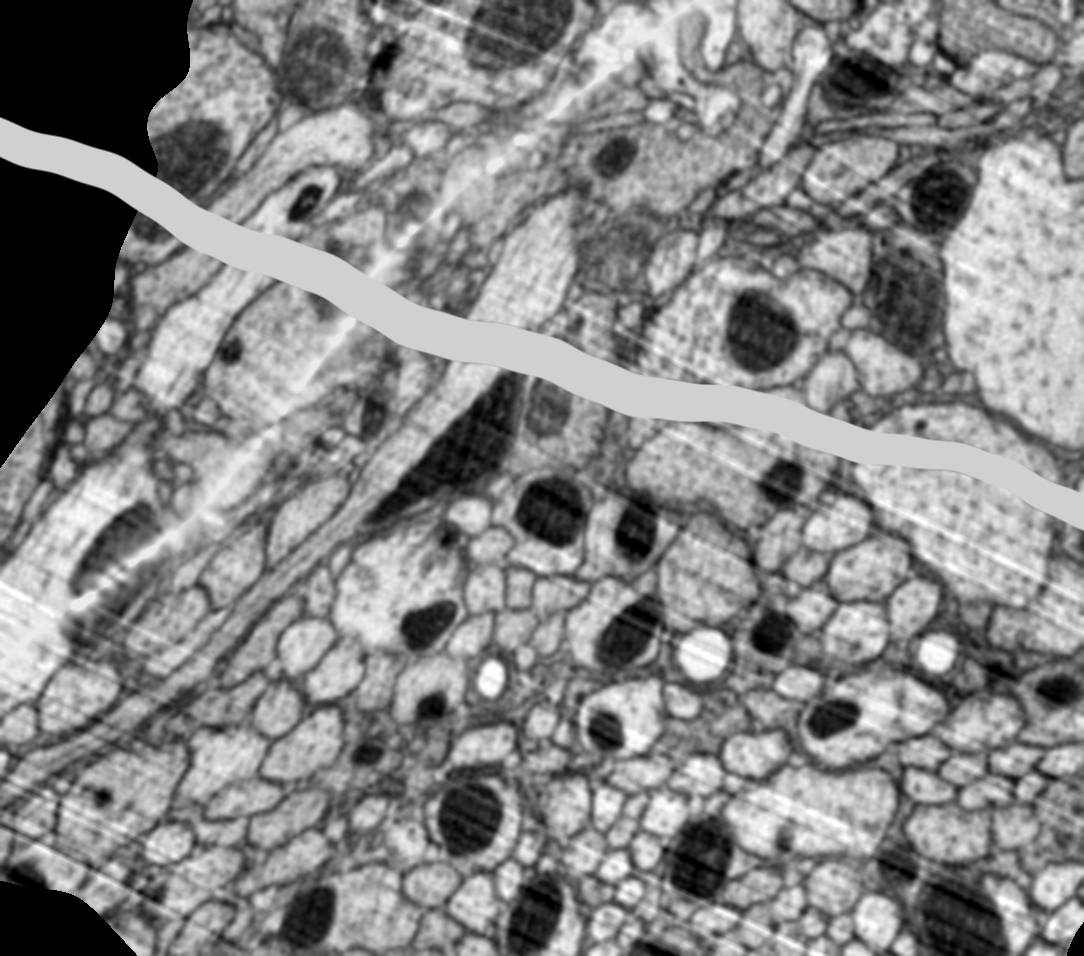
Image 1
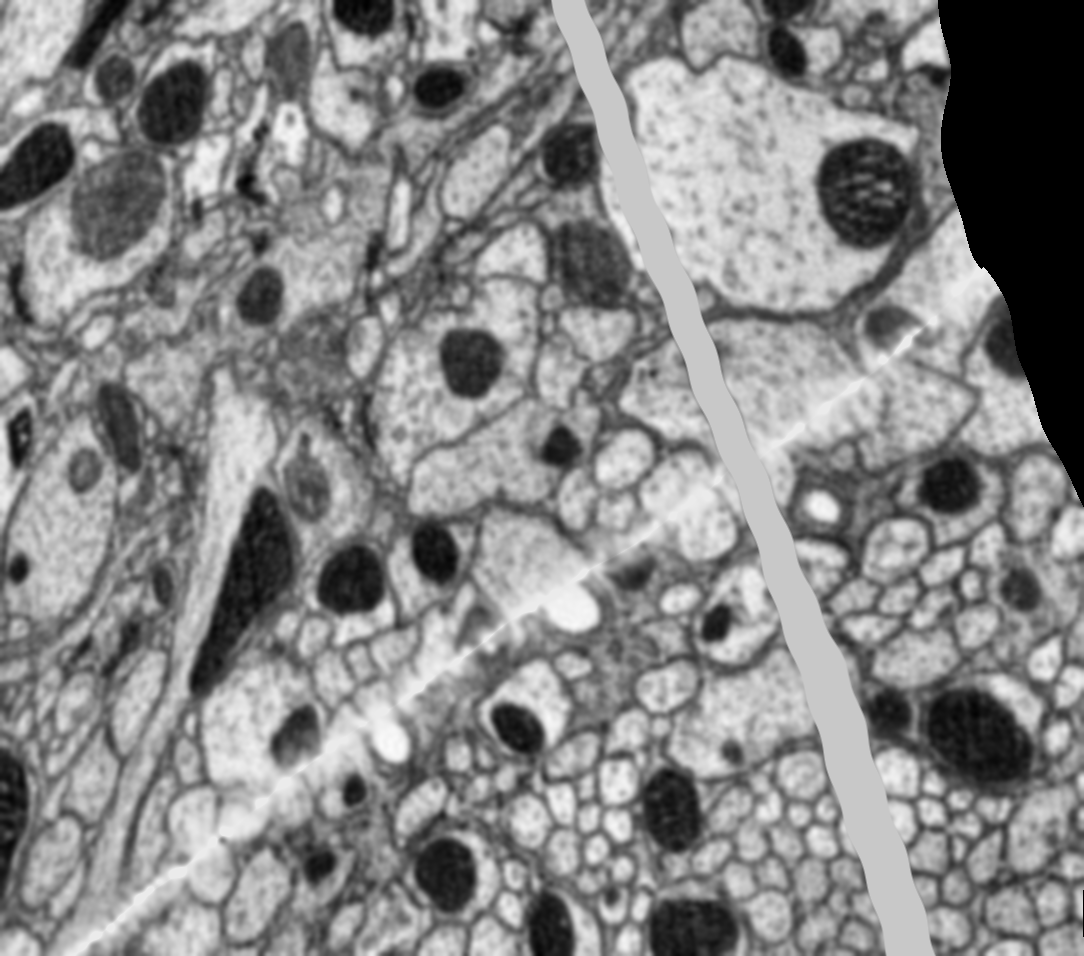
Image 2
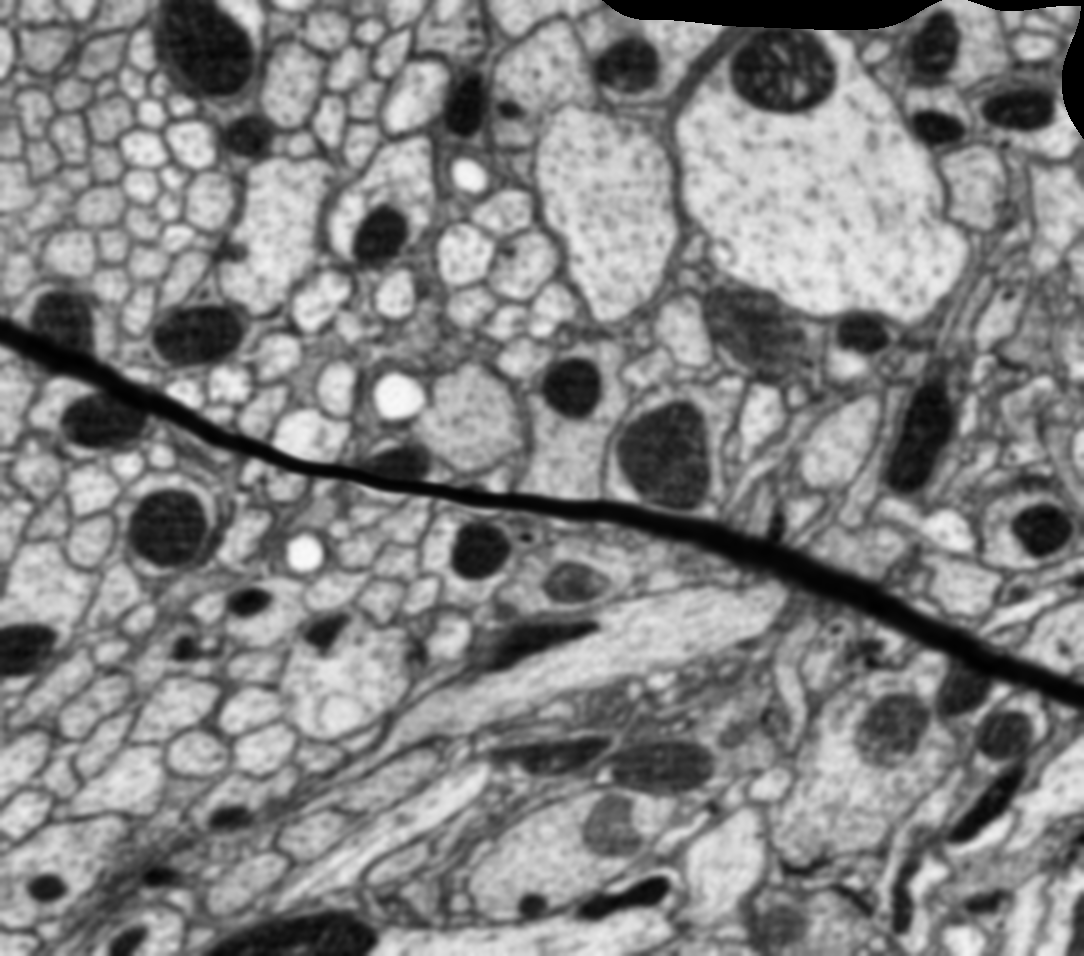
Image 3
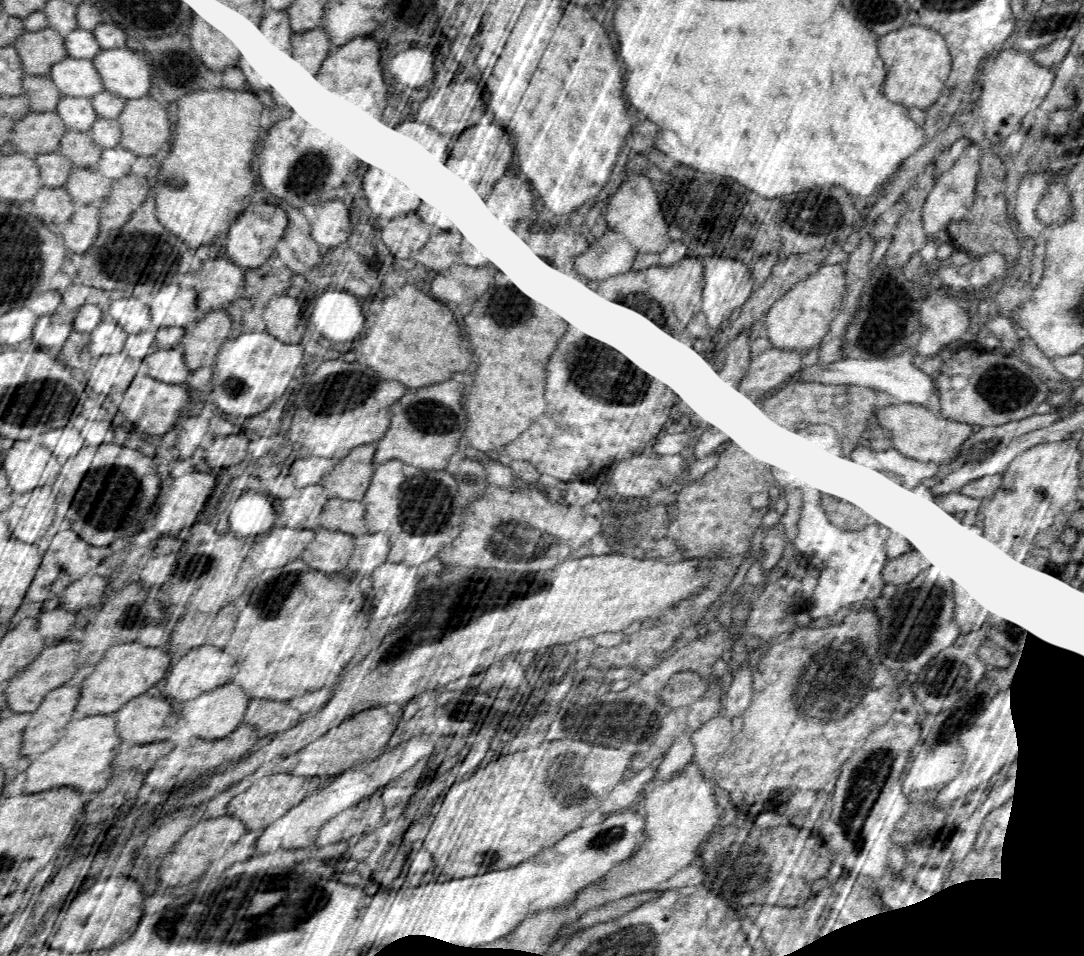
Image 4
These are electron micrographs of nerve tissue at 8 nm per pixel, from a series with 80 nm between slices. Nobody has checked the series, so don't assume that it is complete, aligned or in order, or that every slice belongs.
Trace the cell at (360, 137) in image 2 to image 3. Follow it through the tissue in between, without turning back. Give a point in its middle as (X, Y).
(962, 588)

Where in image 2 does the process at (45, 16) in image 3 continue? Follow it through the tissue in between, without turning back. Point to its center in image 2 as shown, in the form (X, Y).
(1052, 902)

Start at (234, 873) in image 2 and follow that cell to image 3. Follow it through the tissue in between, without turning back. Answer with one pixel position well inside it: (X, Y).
(196, 753)

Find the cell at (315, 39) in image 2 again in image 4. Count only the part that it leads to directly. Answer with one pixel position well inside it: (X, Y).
(990, 440)

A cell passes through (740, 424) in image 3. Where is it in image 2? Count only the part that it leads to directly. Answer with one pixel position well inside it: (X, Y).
(524, 251)

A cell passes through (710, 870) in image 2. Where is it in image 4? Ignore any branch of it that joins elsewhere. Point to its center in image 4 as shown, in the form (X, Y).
(83, 228)

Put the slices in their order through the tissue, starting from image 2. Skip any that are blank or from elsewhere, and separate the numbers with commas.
2, 1, 4, 3

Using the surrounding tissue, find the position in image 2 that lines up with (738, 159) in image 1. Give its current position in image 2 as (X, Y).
(371, 230)

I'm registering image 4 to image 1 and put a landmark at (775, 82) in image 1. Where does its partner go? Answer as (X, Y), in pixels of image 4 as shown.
(858, 397)

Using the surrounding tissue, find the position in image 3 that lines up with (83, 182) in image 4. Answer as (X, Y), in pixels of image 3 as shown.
(141, 256)

